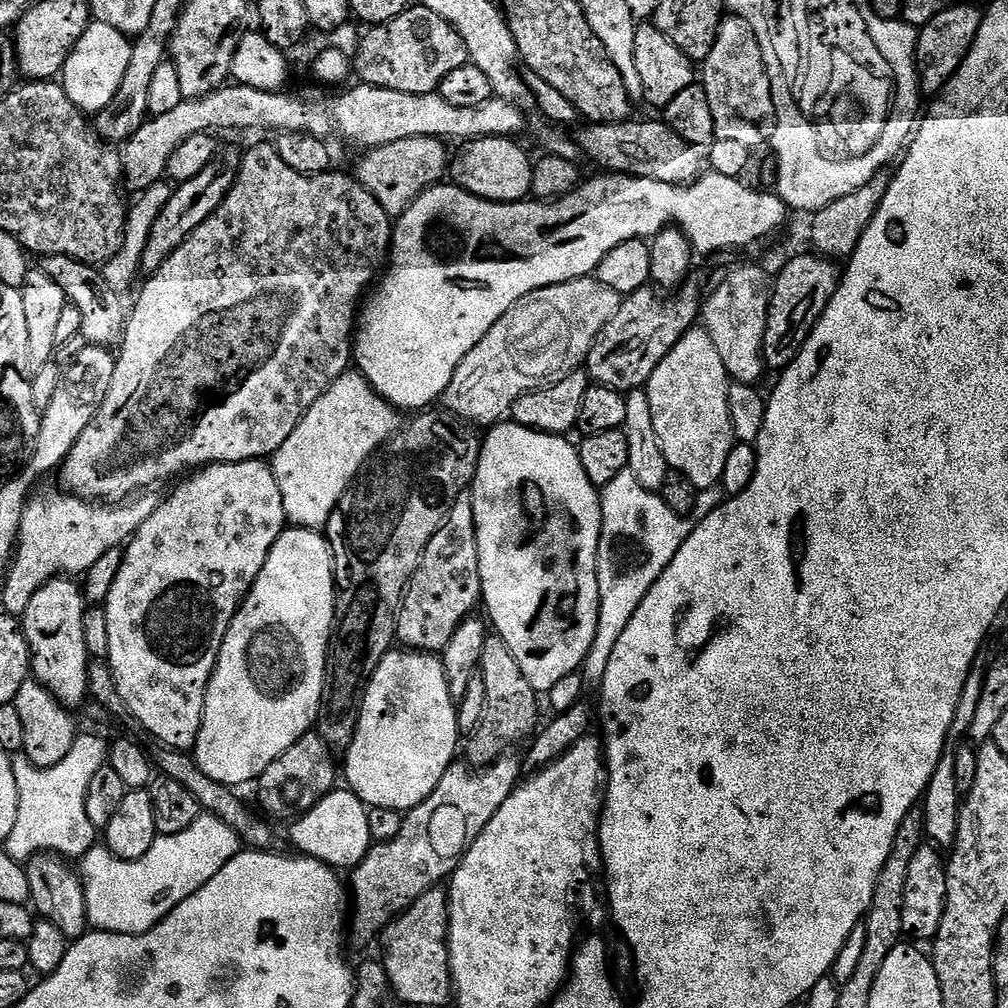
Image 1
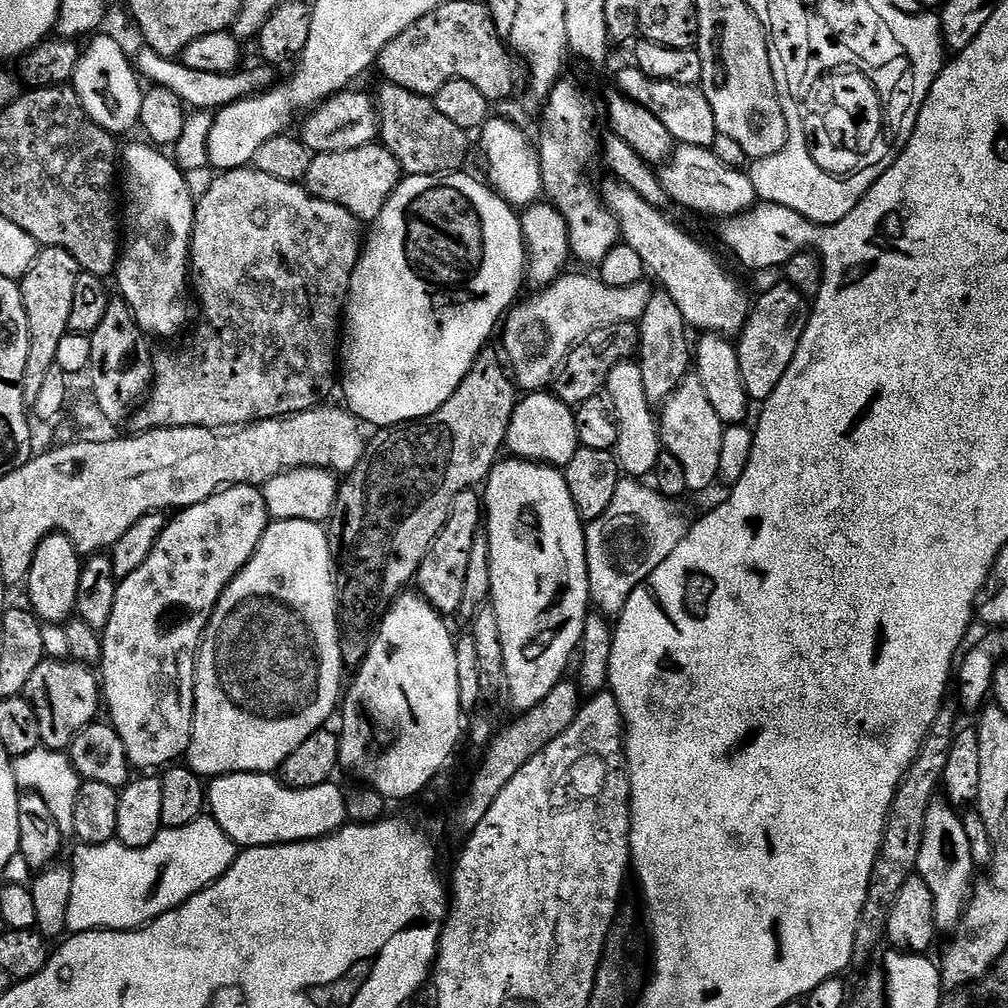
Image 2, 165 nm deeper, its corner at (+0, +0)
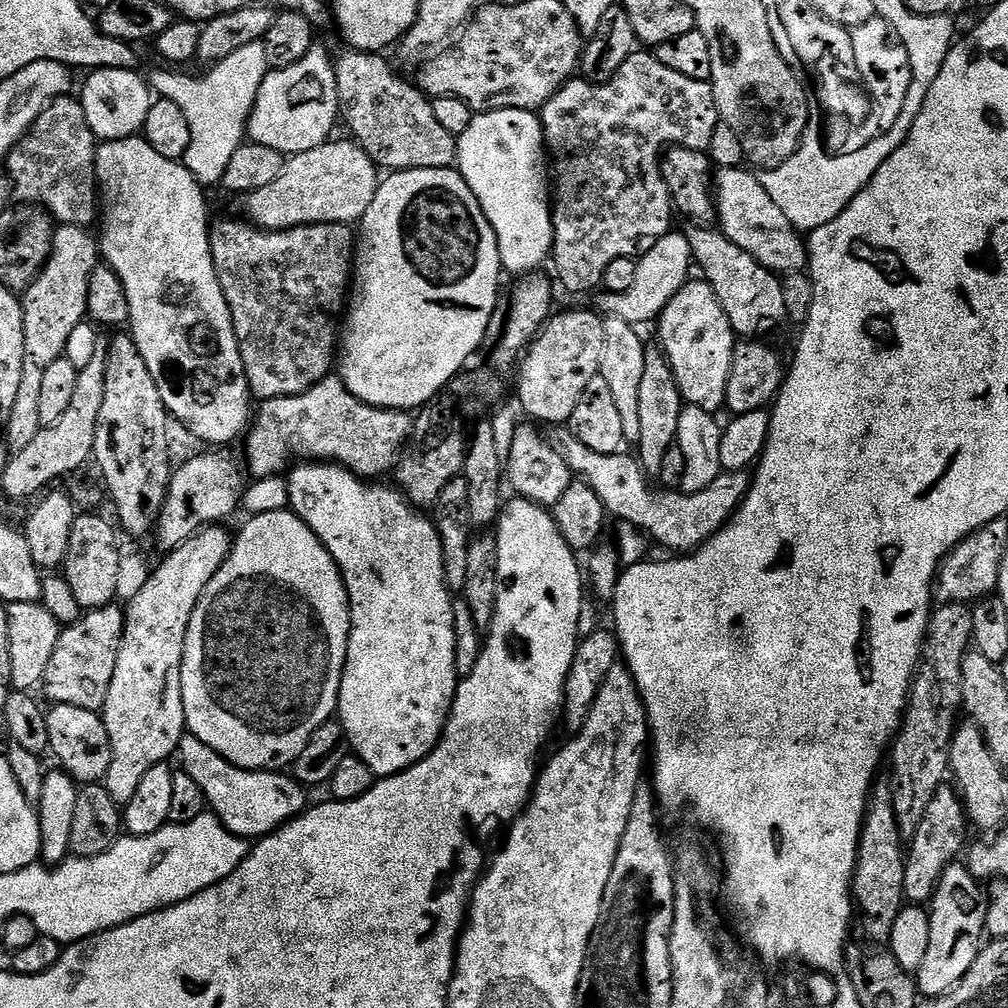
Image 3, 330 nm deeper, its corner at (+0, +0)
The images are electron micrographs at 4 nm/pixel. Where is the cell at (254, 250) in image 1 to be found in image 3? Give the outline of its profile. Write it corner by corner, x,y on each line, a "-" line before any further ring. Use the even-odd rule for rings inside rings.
247,219
220,220
211,225
210,239
212,242
212,257
216,273
220,279
222,290
226,294
226,302
230,306
230,314
234,322
236,337
240,343
242,362
248,379
248,390
257,401
263,402
270,398
282,398
302,394
310,390
318,382
326,379
334,368
338,356
338,333
341,331
342,313
350,296
350,285
354,279
354,232
347,224
302,224
298,228
285,228
283,232
270,232
257,228

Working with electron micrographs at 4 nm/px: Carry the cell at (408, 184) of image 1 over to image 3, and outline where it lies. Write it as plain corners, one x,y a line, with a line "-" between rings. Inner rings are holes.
336,139
285,159
282,174
270,186
247,193
247,219
257,228
270,232
283,232
285,228
298,228
302,224
352,226
363,220
366,210
370,210
370,202
374,202
382,176
378,165
359,144
351,139

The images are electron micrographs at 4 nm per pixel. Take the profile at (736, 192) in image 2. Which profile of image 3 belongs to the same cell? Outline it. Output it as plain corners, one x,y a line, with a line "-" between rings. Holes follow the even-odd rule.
747,167
721,168
714,176
714,195
719,231
734,246
746,250
762,266
777,274
804,272
808,268
806,240
796,227
778,210
778,202
766,194
759,175

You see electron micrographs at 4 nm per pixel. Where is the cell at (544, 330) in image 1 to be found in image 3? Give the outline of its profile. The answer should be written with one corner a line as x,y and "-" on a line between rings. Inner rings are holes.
669,230
662,238
656,240
656,244
650,251
636,260
638,275
634,277
634,286
625,292
605,291
600,300
599,311
608,316
617,316
622,322
633,326
648,324
655,321
668,303
689,283
688,271
693,271
694,261
690,242
683,231
-
604,311
604,312
603,312

